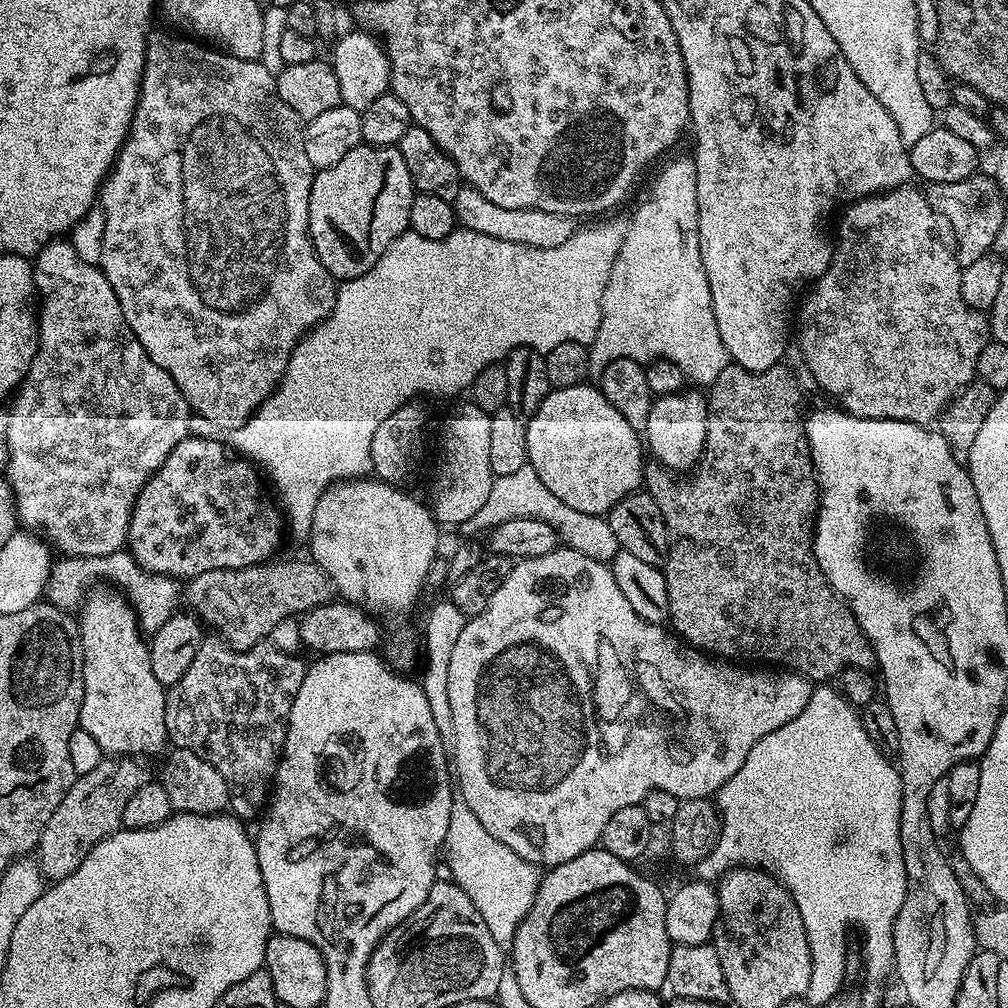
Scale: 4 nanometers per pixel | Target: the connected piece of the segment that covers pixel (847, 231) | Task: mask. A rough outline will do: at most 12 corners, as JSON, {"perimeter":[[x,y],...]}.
{"perimeter":[[912,187],[843,209],[800,352],[849,416],[928,426],[987,315]]}

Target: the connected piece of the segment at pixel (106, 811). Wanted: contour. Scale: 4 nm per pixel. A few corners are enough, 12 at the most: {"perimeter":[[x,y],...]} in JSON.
{"perimeter":[[131,756],[77,776],[34,849],[45,881],[120,831],[150,780]]}

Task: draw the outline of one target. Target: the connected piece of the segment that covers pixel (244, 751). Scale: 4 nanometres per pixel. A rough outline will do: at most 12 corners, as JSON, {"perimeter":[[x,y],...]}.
{"perimeter":[[212,634],[165,691],[171,745],[270,799],[305,661]]}

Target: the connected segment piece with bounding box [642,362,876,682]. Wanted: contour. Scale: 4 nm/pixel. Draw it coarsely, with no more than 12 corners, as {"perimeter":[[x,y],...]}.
{"perimeter":[[729,364],[704,452],[644,465],[675,635],[828,682],[876,668],[812,549],[785,366]]}

